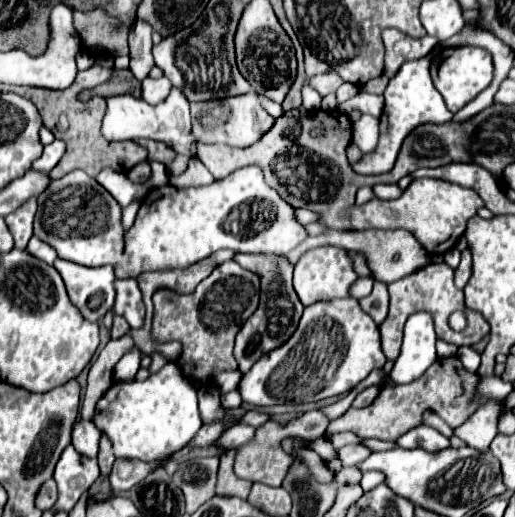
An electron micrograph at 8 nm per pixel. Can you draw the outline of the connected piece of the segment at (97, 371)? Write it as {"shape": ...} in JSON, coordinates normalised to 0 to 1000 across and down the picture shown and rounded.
{"shape":[[[245,646],[233,658],[214,658],[206,665],[206,673],[194,681],[194,689],[186,692],[186,700],[179,704],[175,720],[171,720],[171,747],[163,758],[163,778],[159,778],[159,793],[155,805],[159,812],[175,812],[175,805],[183,801],[183,785],[194,774],[194,766],[214,750],[214,743],[221,739],[217,731],[217,716],[227,700],[245,681],[245,673],[252,673],[256,650]]]}

